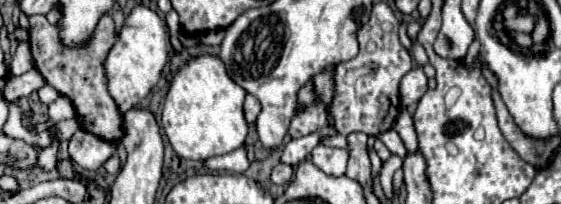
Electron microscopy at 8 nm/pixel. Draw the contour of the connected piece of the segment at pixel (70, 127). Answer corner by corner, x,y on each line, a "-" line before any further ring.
70,119
70,121
58,121
54,129
56,129
58,141
68,141
80,129
80,125
78,125
78,119

